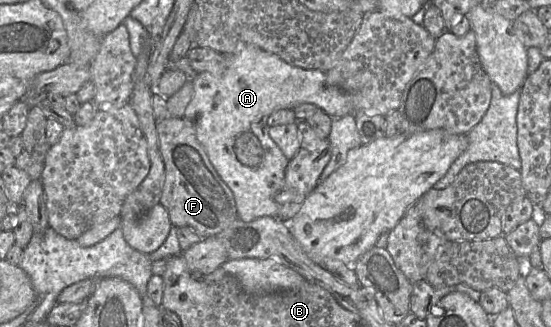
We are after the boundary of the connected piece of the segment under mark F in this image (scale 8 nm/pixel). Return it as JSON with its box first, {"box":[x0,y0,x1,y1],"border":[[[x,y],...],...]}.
{"box":[156,117,238,239],"border":[[[168,117],[157,122],[156,130],[158,149],[164,163],[164,181],[159,204],[167,210],[173,226],[190,227],[201,239],[218,235],[238,218],[237,209],[231,190],[217,174],[206,151],[196,139],[194,123],[184,118]]]}

